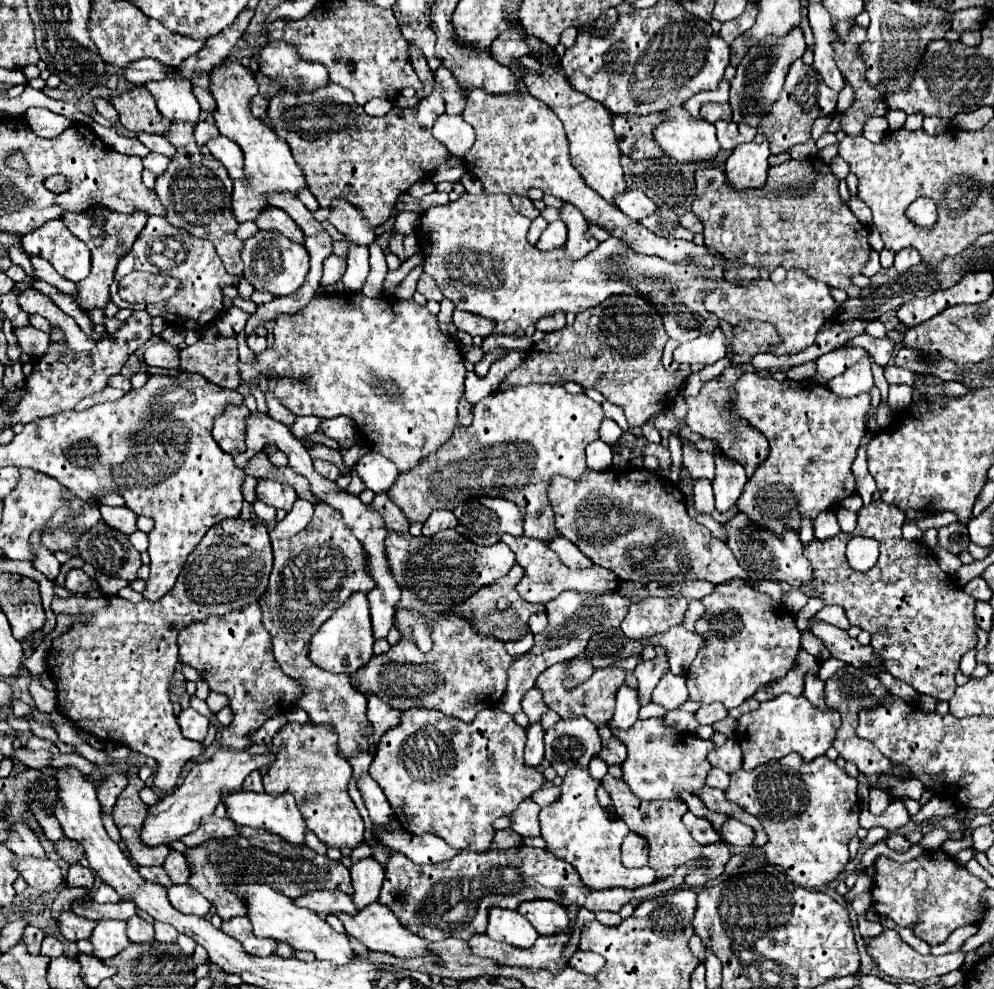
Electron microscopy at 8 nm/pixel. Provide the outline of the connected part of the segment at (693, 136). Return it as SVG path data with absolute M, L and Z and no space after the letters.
M675 106L663 114L663 122L655 126L653 136L665 154L679 162L713 160L719 152L715 126L693 118L683 106Z

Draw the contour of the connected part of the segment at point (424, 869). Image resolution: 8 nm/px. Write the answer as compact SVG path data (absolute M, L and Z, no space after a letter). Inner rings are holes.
M517 846L513 850L489 848L485 852L463 848L449 862L437 864L415 864L405 854L395 852L389 856L387 862L379 902L387 904L397 914L401 924L421 938L427 938L431 942L445 938L469 940L475 934L485 934L489 910L493 906L517 910L521 902L551 900L561 906L577 904L591 912L619 912L621 906L631 900L645 900L651 896L667 894L673 888L681 888L685 876L697 868L707 868L707 860L695 858L693 862L685 862L669 878L663 878L649 886L637 889L589 890L581 882L581 878L577 878L577 870L573 870L569 862L559 860L541 848Z

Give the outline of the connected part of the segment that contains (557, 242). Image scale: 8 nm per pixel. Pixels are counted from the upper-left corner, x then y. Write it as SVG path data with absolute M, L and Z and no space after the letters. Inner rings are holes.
M555 220L541 234L537 248L539 250L555 250L555 248L563 248L565 242L567 242L567 226L563 224L563 220Z

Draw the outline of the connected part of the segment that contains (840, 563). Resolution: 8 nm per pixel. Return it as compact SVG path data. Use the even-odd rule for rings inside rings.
M883 500L871 502L869 506L863 506L859 510L859 520L857 520L857 536L869 536L879 542L881 554L877 564L867 570L859 572L849 566L847 556L845 556L845 546L855 534L843 534L839 532L837 536L819 542L813 540L803 552L807 560L813 566L813 584L805 586L803 592L807 596L819 596L825 600L825 604L839 604L843 606L849 622L853 626L859 626L861 630L867 630L871 634L871 646L881 652L885 658L885 668L905 684L911 684L919 694L929 694L937 700L949 700L957 688L955 684L955 674L959 670L959 660L961 656L975 648L977 644L977 622L975 622L975 604L973 596L969 596L961 586L955 586L951 576L945 574L939 566L931 550L923 546L921 542L909 542L901 536L901 526L903 526L905 514L897 506L889 506Z

